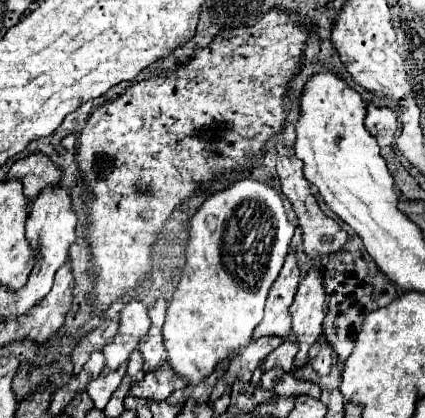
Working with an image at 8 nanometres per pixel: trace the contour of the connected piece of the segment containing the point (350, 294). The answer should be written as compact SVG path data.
M350 235L348 243L336 255L330 255L326 265L326 293L328 293L328 313L324 317L324 335L332 349L338 353L344 363L354 349L356 335L362 327L364 317L378 307L386 307L392 299L398 297L396 285L378 269L374 259L364 249L358 235Z

